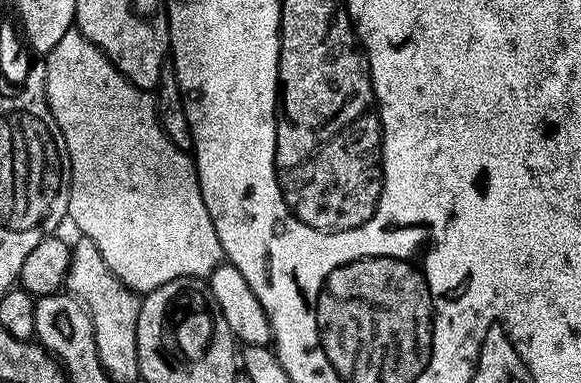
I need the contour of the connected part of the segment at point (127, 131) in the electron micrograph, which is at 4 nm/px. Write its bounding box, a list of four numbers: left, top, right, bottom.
[44,29,224,293]

